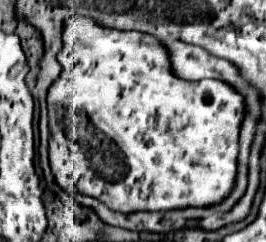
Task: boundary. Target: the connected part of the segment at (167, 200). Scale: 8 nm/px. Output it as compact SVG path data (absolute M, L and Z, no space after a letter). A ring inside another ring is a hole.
M75 16L67 20L59 60L63 64L63 74L49 88L47 98L51 126L49 160L55 180L65 190L95 196L109 208L121 212L167 210L169 206L185 208L189 204L209 206L231 192L245 106L243 98L227 83L213 79L180 79L172 73L167 52L155 38L139 32L103 28L89 18L75 20ZM63 92L65 104L57 104L59 120L55 120L55 102L59 102ZM153 98L159 98L159 104L155 104Z

